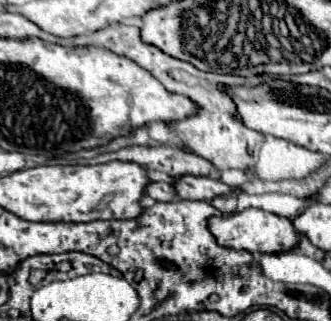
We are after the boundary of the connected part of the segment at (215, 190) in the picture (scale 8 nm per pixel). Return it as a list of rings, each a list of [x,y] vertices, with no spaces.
[[[183,174],[173,184],[175,192],[179,192],[179,198],[183,200],[211,200],[221,194],[237,194],[237,190],[231,190],[229,186],[209,178],[209,176],[191,176]]]

